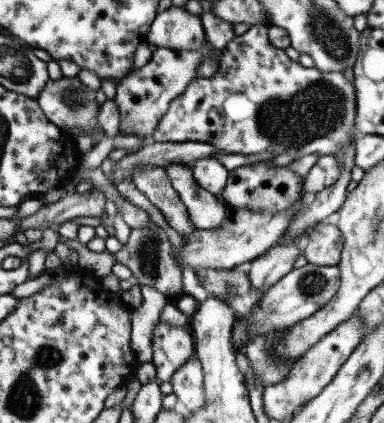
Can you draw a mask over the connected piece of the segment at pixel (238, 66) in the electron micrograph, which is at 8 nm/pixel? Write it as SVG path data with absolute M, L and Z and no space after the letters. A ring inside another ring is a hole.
M255 24L251 26L246 32L241 35L236 35L224 49L218 51L220 55L220 70L210 76L210 78L197 78L190 82L185 92L181 96L170 101L170 108L165 116L160 118L160 124L156 128L156 133L153 134L153 140L157 142L201 142L213 144L220 152L226 154L260 154L261 152L276 152L276 156L280 154L288 154L294 158L300 158L311 154L318 156L333 155L339 151L346 143L355 142L358 136L361 136L358 129L356 129L356 94L354 84L344 78L340 72L321 72L314 68L304 68L299 62L295 62L288 58L285 54L285 49L275 48L270 41L268 41L268 25Z

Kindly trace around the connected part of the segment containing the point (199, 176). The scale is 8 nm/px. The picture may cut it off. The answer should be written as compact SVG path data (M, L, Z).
M204 157L195 161L193 170L194 180L200 188L208 193L220 196L228 184L229 171L214 157Z

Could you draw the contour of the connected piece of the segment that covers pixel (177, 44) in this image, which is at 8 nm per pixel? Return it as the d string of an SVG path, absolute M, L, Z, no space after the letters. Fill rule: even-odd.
M171 6L158 13L147 34L147 43L168 49L202 49L206 38L200 15L188 13L182 6Z

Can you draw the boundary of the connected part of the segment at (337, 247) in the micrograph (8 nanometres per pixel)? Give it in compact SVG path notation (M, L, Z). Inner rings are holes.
M318 223L308 234L306 259L318 266L336 266L344 248L344 235L334 224Z

